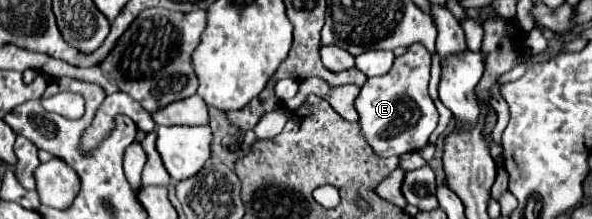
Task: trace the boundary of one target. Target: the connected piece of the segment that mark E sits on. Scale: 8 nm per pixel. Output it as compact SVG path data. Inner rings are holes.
M413 43L405 55L397 57L391 71L381 77L371 77L361 87L361 93L355 101L361 131L367 143L381 157L403 155L417 151L429 143L429 135L437 127L437 109L429 97L429 69L431 55L421 43Z

